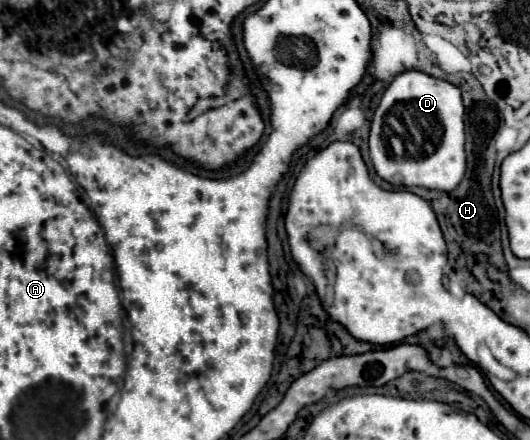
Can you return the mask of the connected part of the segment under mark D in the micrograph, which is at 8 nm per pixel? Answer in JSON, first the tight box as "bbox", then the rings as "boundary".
{"bbox":[370,70,466,192],"boundary":[[[408,70],[398,74],[386,88],[370,128],[370,160],[376,174],[394,186],[420,186],[428,190],[452,192],[466,170],[464,154],[464,104],[460,90],[450,82],[438,80],[424,72]]]}

